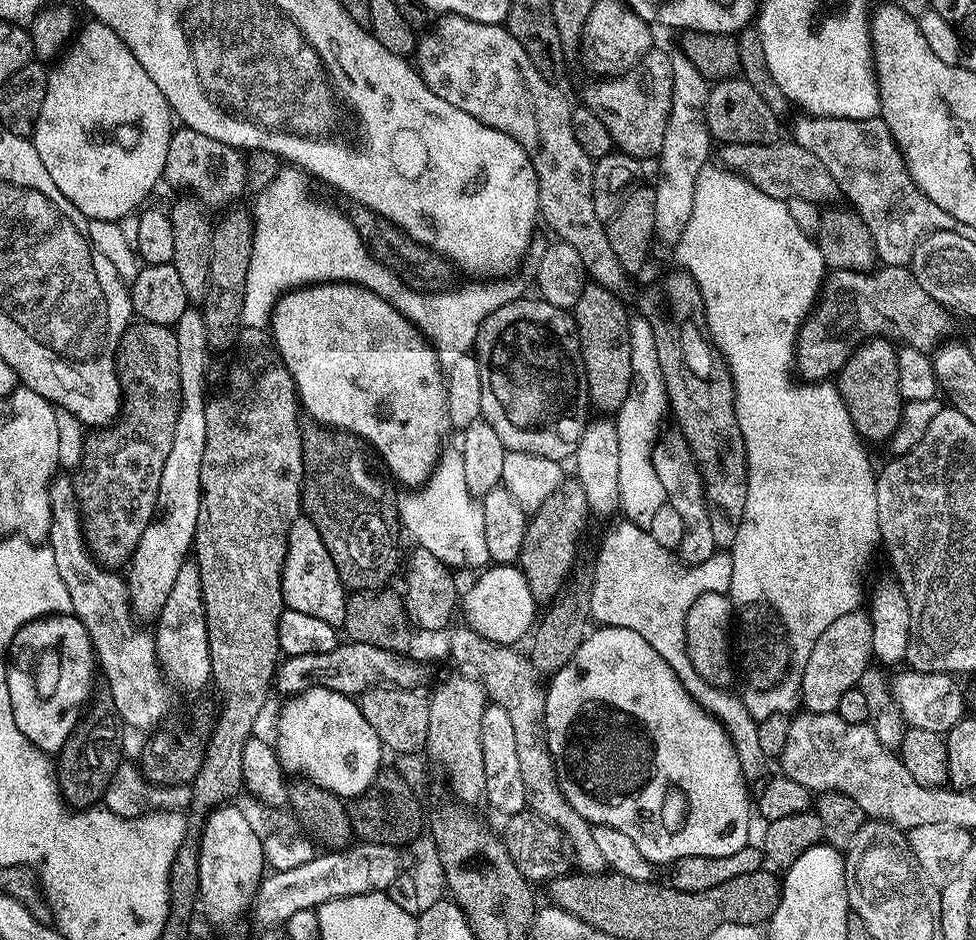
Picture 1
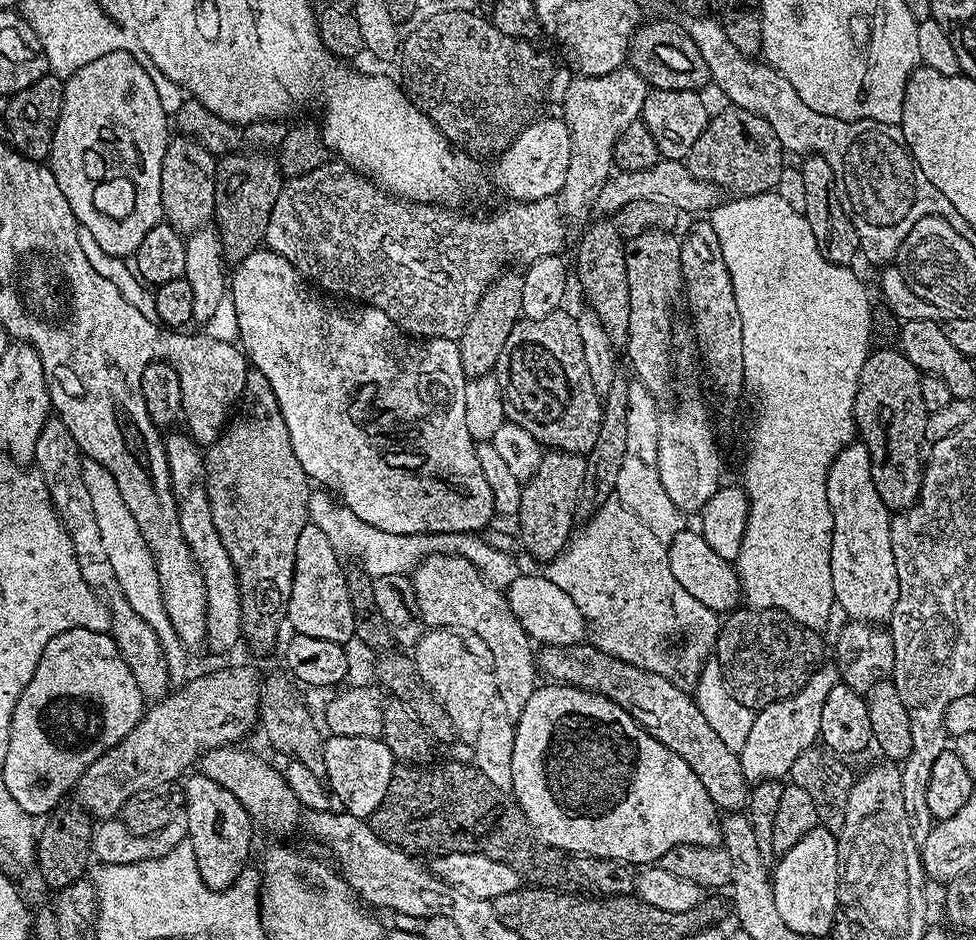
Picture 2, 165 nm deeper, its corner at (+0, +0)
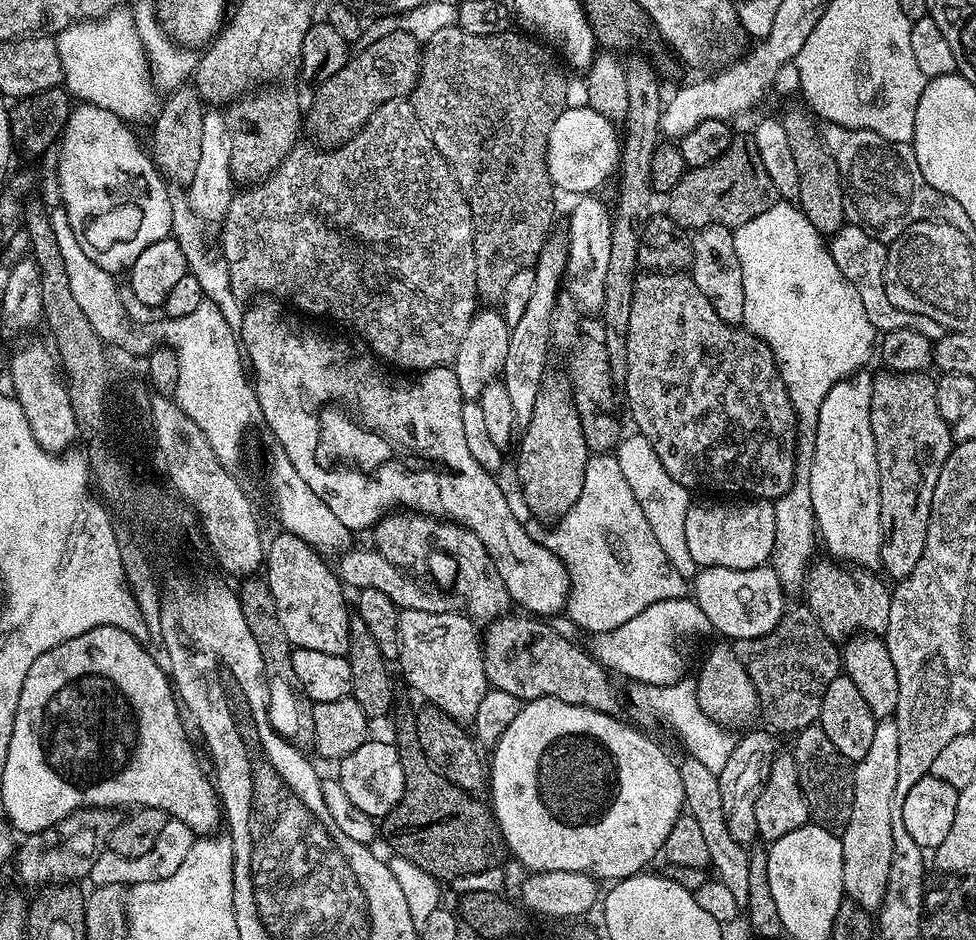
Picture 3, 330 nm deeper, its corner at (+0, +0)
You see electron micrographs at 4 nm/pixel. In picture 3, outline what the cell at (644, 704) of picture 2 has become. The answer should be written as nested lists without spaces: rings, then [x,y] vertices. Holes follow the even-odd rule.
[[[528,614],[512,615],[491,621],[482,632],[484,673],[491,687],[506,690],[506,694],[514,694],[522,702],[554,698],[567,704],[584,704],[599,712],[617,711],[607,668],[550,625],[531,620]]]

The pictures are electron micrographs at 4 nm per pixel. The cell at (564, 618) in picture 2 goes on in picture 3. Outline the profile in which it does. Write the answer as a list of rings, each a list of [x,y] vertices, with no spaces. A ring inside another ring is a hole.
[[[681,598],[663,600],[646,606],[634,618],[627,620],[609,632],[597,632],[591,637],[590,654],[607,668],[609,673],[625,676],[636,684],[646,684],[649,688],[664,688],[685,679],[688,659],[696,636],[704,636],[713,631],[712,623],[702,614],[695,599]]]

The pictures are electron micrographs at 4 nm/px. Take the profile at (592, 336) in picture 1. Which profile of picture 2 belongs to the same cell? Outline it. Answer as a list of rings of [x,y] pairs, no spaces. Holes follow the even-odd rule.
[[[596,218],[596,221],[593,222],[592,225],[589,226],[588,229],[584,232],[584,237],[580,240],[580,245],[576,248],[576,272],[574,268],[574,276],[580,279],[580,288],[584,291],[584,296],[588,299],[587,307],[591,312],[596,315],[598,318],[598,322],[602,322],[602,326],[606,330],[606,334],[610,336],[612,339],[612,343],[616,346],[624,346],[627,345],[628,342],[628,323],[630,322],[630,286],[626,282],[626,258],[624,257],[626,251],[626,242],[620,237],[620,231],[617,230],[615,223],[611,219],[608,218]]]

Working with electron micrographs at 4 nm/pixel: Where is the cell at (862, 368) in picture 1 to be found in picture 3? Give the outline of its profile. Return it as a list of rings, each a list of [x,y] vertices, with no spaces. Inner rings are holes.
[[[881,371],[881,376],[877,375],[873,379],[873,398],[870,401],[870,425],[874,434],[874,442],[877,444],[878,474],[880,475],[880,525],[882,526],[882,546],[880,547],[880,568],[885,577],[893,576],[893,581],[899,582],[914,570],[918,564],[918,558],[922,556],[922,550],[926,546],[926,534],[928,533],[928,523],[930,522],[930,510],[934,502],[934,486],[938,486],[938,474],[942,474],[942,466],[946,458],[952,453],[954,441],[952,439],[952,429],[938,412],[938,402],[936,401],[936,382],[927,371],[922,372],[890,372]]]

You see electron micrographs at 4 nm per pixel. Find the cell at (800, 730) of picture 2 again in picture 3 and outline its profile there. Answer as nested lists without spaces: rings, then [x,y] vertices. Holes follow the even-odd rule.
[[[752,732],[749,736],[740,736],[736,742],[736,749],[730,754],[726,766],[720,773],[720,789],[722,790],[722,814],[726,818],[726,830],[730,830],[733,840],[748,846],[757,839],[756,823],[754,822],[754,802],[758,798],[760,788],[764,784],[768,771],[772,769],[772,762],[778,749],[772,740],[768,740],[769,733]]]

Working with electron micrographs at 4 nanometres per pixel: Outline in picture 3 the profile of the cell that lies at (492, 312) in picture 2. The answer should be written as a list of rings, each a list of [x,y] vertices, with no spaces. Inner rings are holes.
[[[455,26],[442,27],[432,38],[427,40],[419,53],[419,72],[416,85],[412,88],[410,95],[411,115],[414,120],[414,115],[416,115],[417,122],[428,131],[428,136],[432,139],[437,154],[452,167],[452,176],[456,179],[457,186],[460,187],[461,193],[459,192],[459,195],[466,205],[468,219],[472,222],[470,264],[471,267],[472,264],[476,267],[474,288],[479,299],[481,296],[484,300],[492,300],[495,296],[497,299],[504,289],[505,282],[517,272],[518,266],[528,266],[535,261],[540,249],[549,239],[548,231],[552,228],[552,215],[556,212],[555,206],[552,205],[554,185],[552,179],[548,177],[548,135],[562,111],[566,79],[564,80],[563,74],[552,65],[552,60],[548,57],[548,52],[542,45],[535,44],[534,41],[527,40],[526,37],[519,36],[518,33],[512,31],[505,30],[498,34],[483,36],[482,34],[466,34],[462,29]]]

